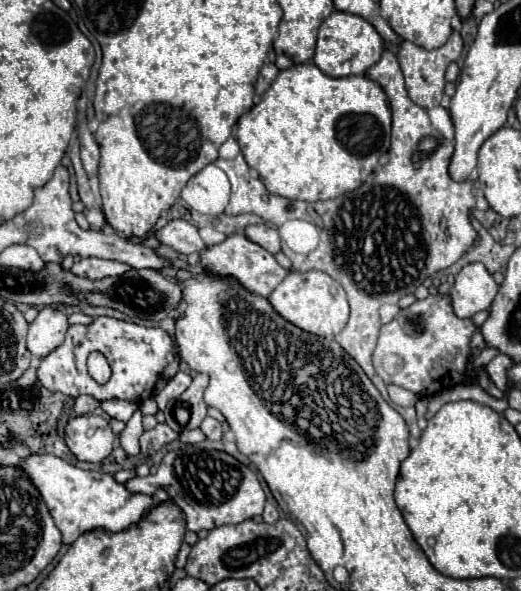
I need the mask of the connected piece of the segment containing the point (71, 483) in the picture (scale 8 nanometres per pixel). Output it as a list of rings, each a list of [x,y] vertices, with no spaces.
[[[32,454],[26,462],[18,464],[30,480],[40,490],[56,526],[62,532],[62,542],[72,544],[80,534],[88,530],[108,530],[108,532],[120,532],[128,526],[140,522],[156,502],[148,494],[128,494],[124,484],[118,484],[112,474],[106,472],[92,472],[92,470],[80,470],[56,456],[50,454]]]

